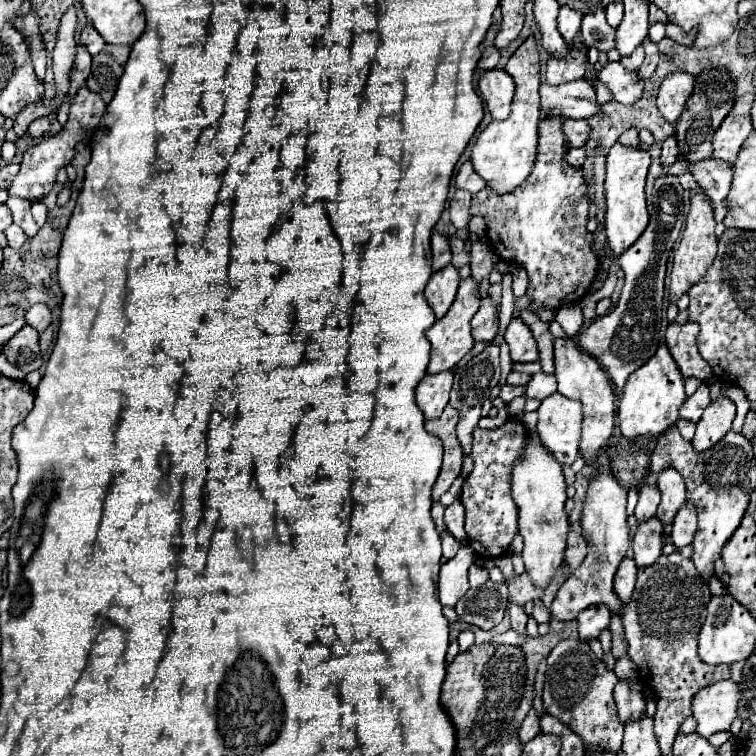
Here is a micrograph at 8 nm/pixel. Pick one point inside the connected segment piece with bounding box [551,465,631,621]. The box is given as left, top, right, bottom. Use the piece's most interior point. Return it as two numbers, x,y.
604,520

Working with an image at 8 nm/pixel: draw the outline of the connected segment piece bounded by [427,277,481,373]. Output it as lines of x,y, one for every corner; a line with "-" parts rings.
471,277
467,279
461,279
459,283
459,291
457,291
457,297
451,305
451,309
447,311
447,315
439,321
435,321
435,325
431,329
427,329
427,339
431,343
431,353
429,353
429,367
427,367
427,373
441,373
441,371
447,371
447,369
453,369
473,347
473,337
471,337
471,317
477,313
479,309
479,287
477,287
477,281
473,281

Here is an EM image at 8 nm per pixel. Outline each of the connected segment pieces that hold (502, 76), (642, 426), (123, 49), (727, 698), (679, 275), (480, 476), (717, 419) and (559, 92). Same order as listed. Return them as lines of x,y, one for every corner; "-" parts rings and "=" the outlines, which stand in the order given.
501,69
485,71
479,79
481,97
493,119
507,119
515,93
515,83
509,73
=
661,345
657,349
657,353
637,371
633,371
623,387
623,393
619,395
619,409
617,409
617,417
619,417
619,427
621,433
627,439
635,439
639,435
645,437
655,437
661,435
665,429
669,429
671,425
675,425
677,415
679,415
679,407
685,401
685,389
683,389
683,375
679,373
667,345
=
107,45
97,57
93,57
91,75
87,77
87,87
99,93
105,103
109,103
115,95
129,51
131,51
129,45
=
731,679
717,681
701,689
693,697
693,717
697,719
697,733
701,737
711,737
719,731
729,731
733,719
737,717
737,707
741,701
739,685
=
691,193
691,209
685,219
685,231
681,235
681,243
675,251
673,259
673,271
671,271
671,287
669,287
669,301
677,303
683,293
691,289
707,271
707,267
713,263
717,253
717,237
715,237
715,219
713,219
713,207
709,199
701,193
=
511,417
495,431
485,431
479,427
473,429
473,471
465,479
461,503
465,507
465,531
469,545
481,557
505,555
517,533
517,507
511,497
511,469
523,451
525,439
527,429
517,417
=
719,397
711,401
697,423
697,431
693,437
695,451
711,449
725,433
731,431
731,423
735,419
735,403
727,397
=
577,79
563,85
541,83
541,109
545,115
559,115
567,119
589,119
601,113
597,105
595,87
587,79

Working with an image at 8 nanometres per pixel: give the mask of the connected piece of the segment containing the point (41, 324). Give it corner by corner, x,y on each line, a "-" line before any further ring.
37,303
37,305
33,305
29,311
27,311
27,315
25,315
25,319
27,319
27,323
33,327
33,329
37,329
39,333
41,331
45,331
49,325
51,325
51,309
45,305
45,303

